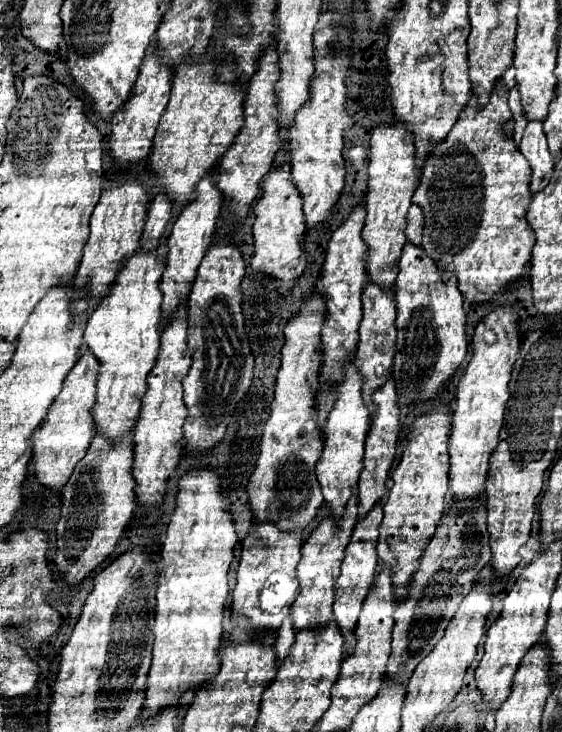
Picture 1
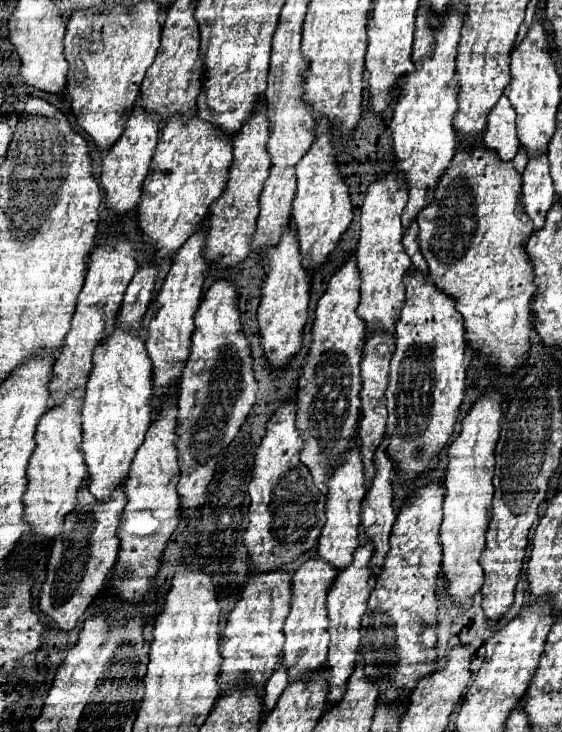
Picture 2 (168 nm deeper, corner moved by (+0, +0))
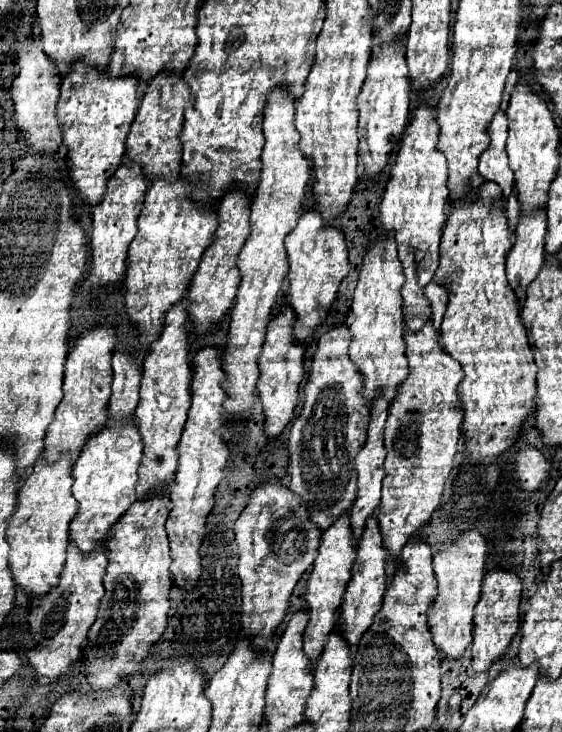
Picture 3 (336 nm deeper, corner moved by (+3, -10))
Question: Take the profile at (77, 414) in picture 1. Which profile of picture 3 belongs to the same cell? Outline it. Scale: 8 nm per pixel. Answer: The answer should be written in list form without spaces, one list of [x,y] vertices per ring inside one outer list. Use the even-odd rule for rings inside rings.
[[[40,456],[32,474],[24,480],[18,492],[16,512],[8,520],[6,528],[6,540],[10,544],[8,566],[14,574],[16,586],[20,586],[24,594],[30,596],[32,600],[46,596],[48,590],[52,590],[60,580],[60,572],[66,562],[70,518],[78,510],[78,502],[74,500],[70,488],[72,488],[70,460],[62,456],[58,462],[48,464],[44,462],[44,456]]]

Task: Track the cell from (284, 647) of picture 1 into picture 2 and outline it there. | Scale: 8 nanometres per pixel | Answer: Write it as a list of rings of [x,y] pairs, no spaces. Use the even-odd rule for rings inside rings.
[[[279,662],[275,674],[271,674],[271,678],[267,680],[265,686],[265,714],[275,706],[279,694],[285,690],[287,686],[287,668],[283,666],[283,662]]]

